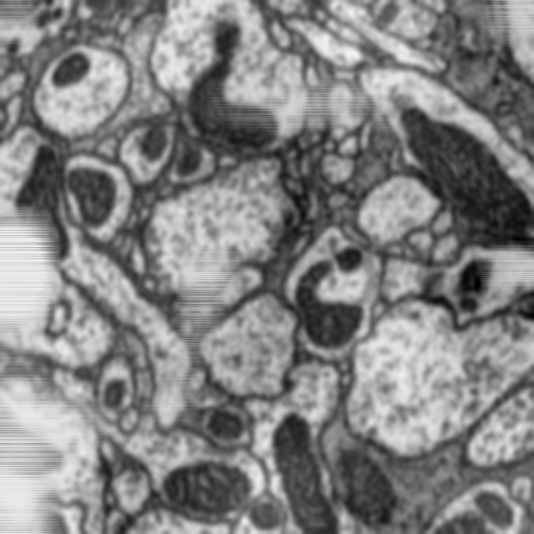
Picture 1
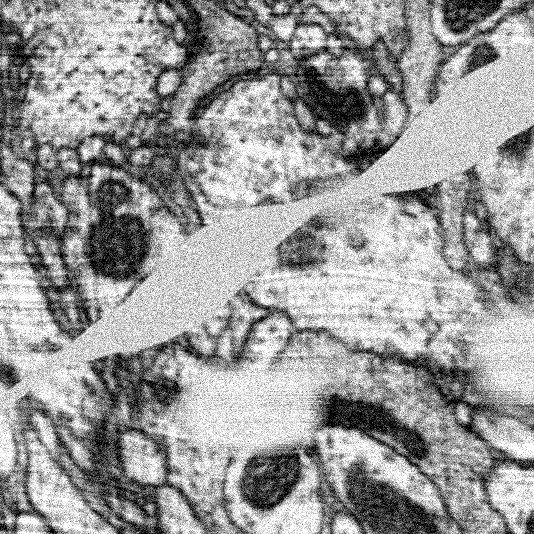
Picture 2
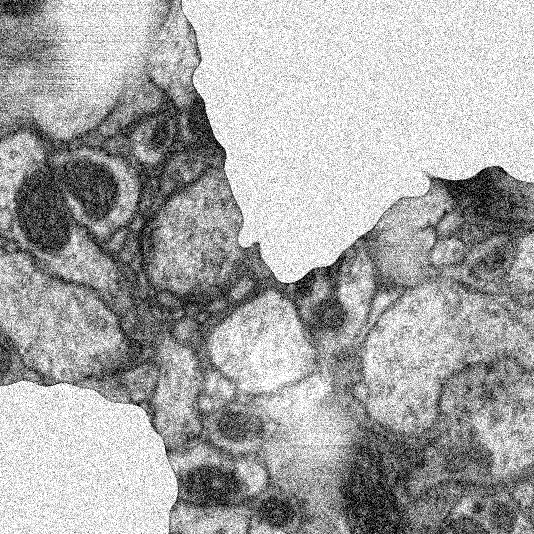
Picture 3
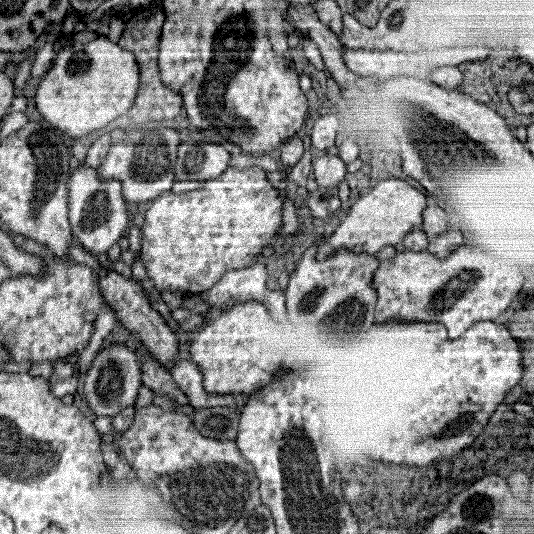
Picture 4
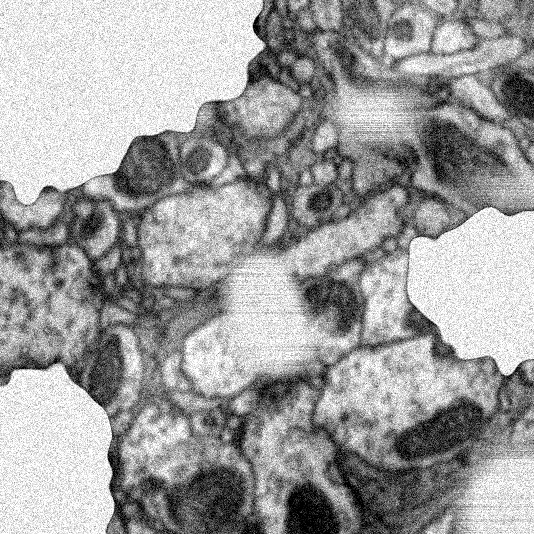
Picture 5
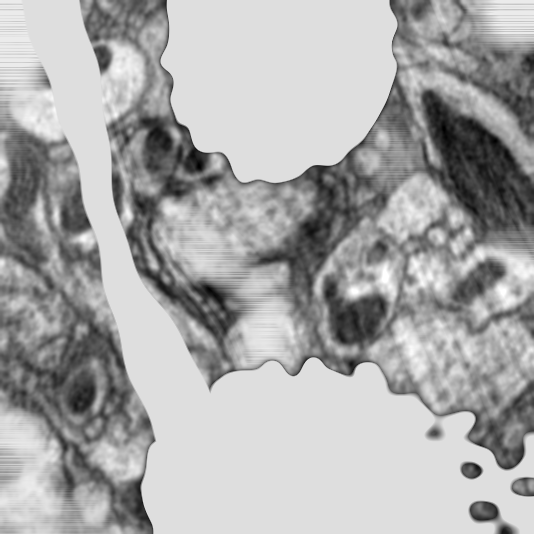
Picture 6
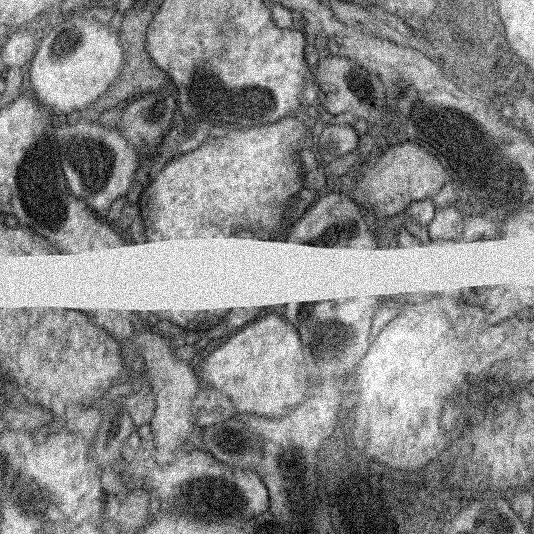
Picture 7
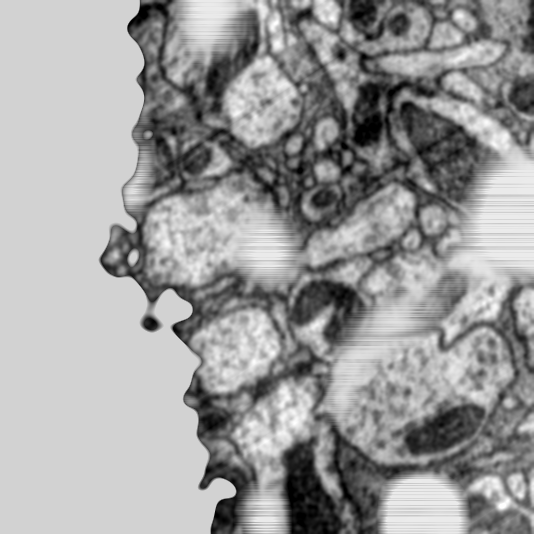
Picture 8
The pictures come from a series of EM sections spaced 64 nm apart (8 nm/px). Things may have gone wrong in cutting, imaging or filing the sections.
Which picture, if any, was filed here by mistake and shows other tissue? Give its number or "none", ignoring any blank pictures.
2

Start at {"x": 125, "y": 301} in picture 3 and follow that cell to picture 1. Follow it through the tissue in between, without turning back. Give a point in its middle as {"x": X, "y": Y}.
{"x": 133, "y": 342}

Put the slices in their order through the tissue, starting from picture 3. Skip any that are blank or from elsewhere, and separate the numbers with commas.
3, 7, 1, 6, 4, 8, 5

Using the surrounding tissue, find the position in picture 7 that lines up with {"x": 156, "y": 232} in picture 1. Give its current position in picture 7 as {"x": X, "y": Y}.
{"x": 155, "y": 197}

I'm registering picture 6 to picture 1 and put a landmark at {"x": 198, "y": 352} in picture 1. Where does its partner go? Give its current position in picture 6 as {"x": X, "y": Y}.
{"x": 228, "y": 345}

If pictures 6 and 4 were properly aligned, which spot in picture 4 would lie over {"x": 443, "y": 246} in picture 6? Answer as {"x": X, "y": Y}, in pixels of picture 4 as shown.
{"x": 425, "y": 250}

